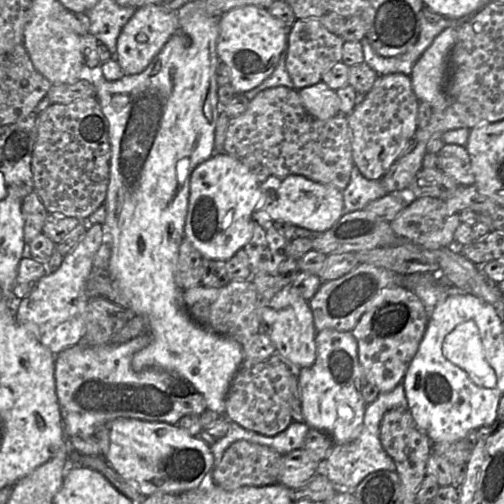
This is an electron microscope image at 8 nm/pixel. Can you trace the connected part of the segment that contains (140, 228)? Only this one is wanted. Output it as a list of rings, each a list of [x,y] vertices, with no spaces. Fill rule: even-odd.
[[[204,12],[189,13],[180,20],[178,32],[141,73],[124,74],[119,80],[108,81],[99,68],[85,66],[80,79],[87,79],[94,85],[96,98],[109,124],[111,159],[104,243],[110,243],[111,257],[107,271],[126,298],[126,309],[147,318],[147,334],[151,335],[150,343],[133,356],[132,368],[139,372],[158,367],[178,373],[203,395],[207,410],[225,416],[232,379],[246,359],[243,348],[235,340],[193,321],[182,305],[182,291],[175,280],[178,249],[185,238],[190,176],[197,165],[215,153],[215,128],[220,115],[216,79],[219,20],[220,17]]]

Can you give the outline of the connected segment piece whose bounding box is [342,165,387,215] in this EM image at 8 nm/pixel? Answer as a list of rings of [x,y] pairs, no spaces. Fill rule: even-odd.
[[[354,165],[351,171],[351,178],[343,194],[343,215],[357,210],[364,210],[372,201],[387,194],[379,180],[365,178]]]

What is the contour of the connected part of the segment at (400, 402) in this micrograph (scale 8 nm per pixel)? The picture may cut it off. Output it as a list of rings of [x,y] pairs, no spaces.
[[[402,382],[390,392],[379,392],[376,400],[366,406],[362,428],[355,439],[344,444],[334,444],[325,459],[326,476],[337,487],[337,491],[353,491],[367,475],[373,472],[379,470],[396,471],[395,462],[385,451],[380,441],[382,418],[387,411],[393,408],[408,408]]]

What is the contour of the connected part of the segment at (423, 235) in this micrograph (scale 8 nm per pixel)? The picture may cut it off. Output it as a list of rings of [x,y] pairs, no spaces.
[[[425,196],[411,199],[390,222],[390,226],[401,240],[409,241],[428,250],[436,250],[451,247],[454,244],[454,233],[460,223],[459,214],[450,212],[444,200]]]

